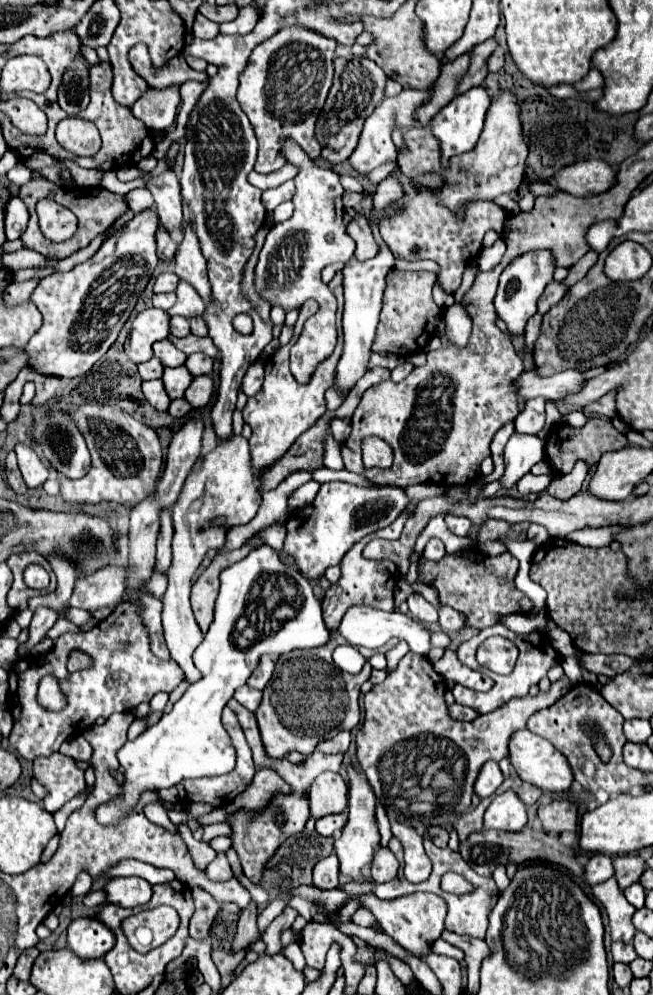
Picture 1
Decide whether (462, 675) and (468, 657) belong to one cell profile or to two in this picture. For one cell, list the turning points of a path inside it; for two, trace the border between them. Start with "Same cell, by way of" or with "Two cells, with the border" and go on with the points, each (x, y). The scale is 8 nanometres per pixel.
Two cells, with the border (456, 653), (458, 655), (459, 661), (461, 661), (461, 663), (464, 663), (464, 666), (470, 667), (471, 669), (481, 669)

